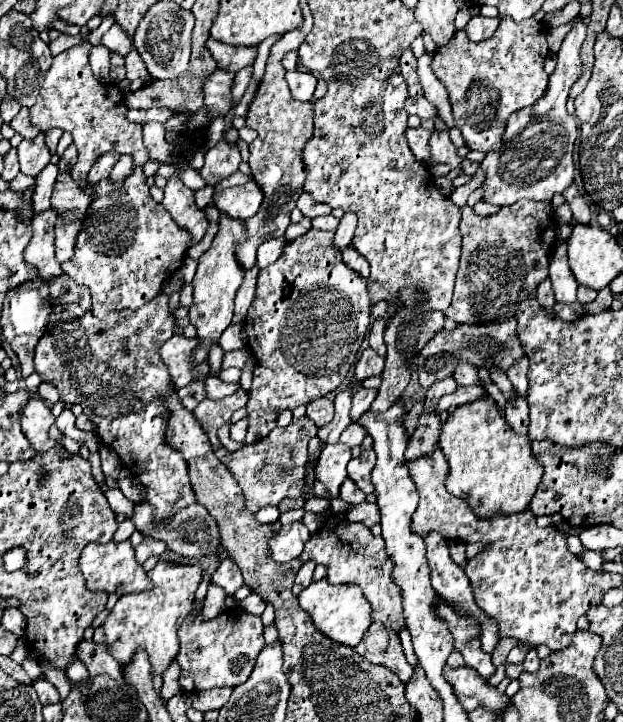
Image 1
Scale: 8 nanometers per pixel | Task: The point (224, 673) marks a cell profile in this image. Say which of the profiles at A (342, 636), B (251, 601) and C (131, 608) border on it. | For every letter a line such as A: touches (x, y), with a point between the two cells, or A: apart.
A: apart
B: touches (249, 613)
C: touches (177, 633)

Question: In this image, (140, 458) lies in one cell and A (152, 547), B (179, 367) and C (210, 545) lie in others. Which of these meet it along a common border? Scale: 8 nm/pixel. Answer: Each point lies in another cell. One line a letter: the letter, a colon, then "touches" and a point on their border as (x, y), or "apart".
A: apart
B: touches (164, 362)
C: touches (172, 514)

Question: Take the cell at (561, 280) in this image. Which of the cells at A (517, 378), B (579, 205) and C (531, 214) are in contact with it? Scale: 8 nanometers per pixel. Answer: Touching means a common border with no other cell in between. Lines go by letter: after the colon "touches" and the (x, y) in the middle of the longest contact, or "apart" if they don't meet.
A: apart
B: apart
C: touches (549, 260)

